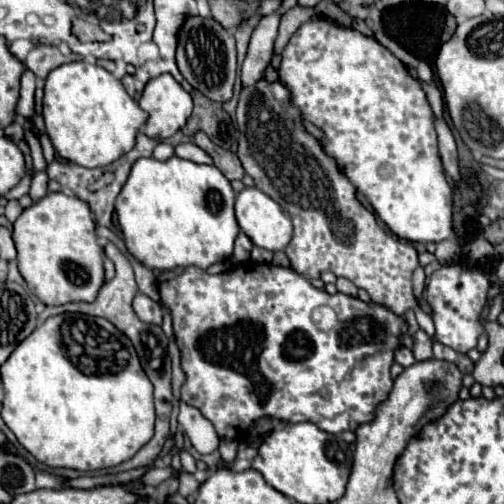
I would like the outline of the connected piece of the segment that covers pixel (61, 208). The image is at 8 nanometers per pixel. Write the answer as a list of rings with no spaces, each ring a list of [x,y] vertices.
[[[47,193],[39,203],[27,207],[13,225],[19,273],[29,291],[45,305],[93,303],[105,283],[103,249],[97,245],[91,207],[65,193]]]

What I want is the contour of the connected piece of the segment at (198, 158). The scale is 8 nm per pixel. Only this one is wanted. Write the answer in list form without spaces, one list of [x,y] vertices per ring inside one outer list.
[[[181,143],[181,145],[177,145],[175,147],[175,155],[181,157],[181,159],[195,161],[195,163],[213,163],[211,157],[201,147],[197,147],[195,143]]]

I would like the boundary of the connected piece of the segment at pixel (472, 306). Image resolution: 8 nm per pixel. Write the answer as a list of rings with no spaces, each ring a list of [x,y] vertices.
[[[463,263],[453,265],[441,265],[433,275],[429,277],[427,285],[427,303],[433,309],[433,323],[435,323],[435,339],[443,345],[467,353],[477,345],[479,335],[483,333],[483,325],[479,323],[479,315],[487,301],[487,289],[489,289],[489,269],[467,269]]]

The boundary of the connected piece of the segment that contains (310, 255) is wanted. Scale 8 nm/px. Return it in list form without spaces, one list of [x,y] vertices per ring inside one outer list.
[[[261,77],[255,85],[243,87],[237,103],[237,123],[237,157],[241,159],[245,173],[255,179],[257,189],[277,201],[293,219],[293,239],[285,249],[293,269],[307,279],[319,277],[321,271],[333,271],[337,277],[347,277],[357,287],[365,289],[375,303],[383,303],[397,315],[403,315],[407,309],[415,307],[417,301],[411,291],[411,273],[419,265],[415,247],[405,245],[395,235],[387,233],[379,227],[375,215],[361,207],[349,179],[339,171],[339,167],[335,167],[335,161],[323,153],[321,143],[305,133],[299,111],[295,111],[289,103],[289,91],[279,81],[269,83],[265,77]]]

